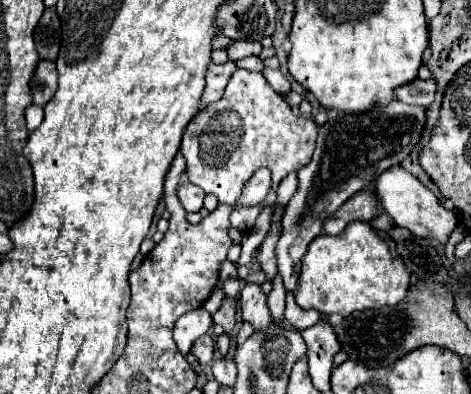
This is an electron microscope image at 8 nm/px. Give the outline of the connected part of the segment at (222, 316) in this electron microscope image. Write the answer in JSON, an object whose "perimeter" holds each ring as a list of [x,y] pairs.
{"perimeter":[[[226,296],[226,298],[222,300],[222,306],[212,314],[214,324],[220,324],[228,334],[232,332],[234,322],[236,322],[236,318],[234,318],[234,314],[236,314],[236,306],[238,306],[238,298],[230,298],[230,296]]]}

